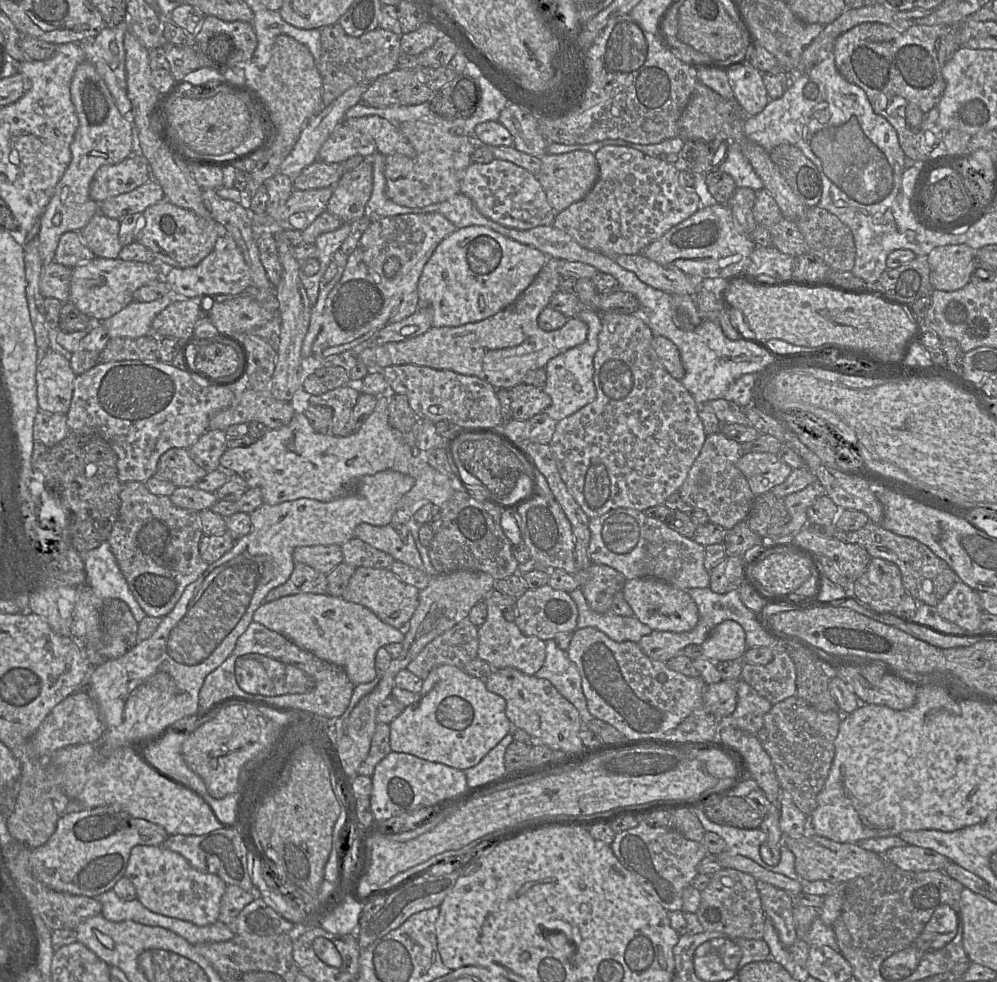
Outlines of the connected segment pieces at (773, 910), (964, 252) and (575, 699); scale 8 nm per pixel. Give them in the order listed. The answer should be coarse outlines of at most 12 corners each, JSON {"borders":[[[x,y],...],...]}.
{"borders":[[[764,882],[757,889],[781,944],[797,939],[793,896]],[[937,246],[927,257],[934,289],[970,282],[976,250]],[[553,639],[544,642],[546,657],[535,676],[550,681],[578,710],[588,710],[575,663]]]}

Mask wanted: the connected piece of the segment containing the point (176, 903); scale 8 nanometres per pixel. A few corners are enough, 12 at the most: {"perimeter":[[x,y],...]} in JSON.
{"perimeter":[[162,845],[124,877],[151,912],[206,926],[227,884]]}

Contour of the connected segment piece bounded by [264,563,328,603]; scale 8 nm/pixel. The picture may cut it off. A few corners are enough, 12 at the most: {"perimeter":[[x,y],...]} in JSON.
{"perimeter":[[294,563],[264,603],[302,593],[327,594],[327,575]]}

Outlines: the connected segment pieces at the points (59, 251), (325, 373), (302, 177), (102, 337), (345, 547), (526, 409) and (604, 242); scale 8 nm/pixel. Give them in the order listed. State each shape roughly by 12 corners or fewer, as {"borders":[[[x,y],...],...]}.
{"borders":[[[79,232],[61,235],[54,262],[75,268],[94,258]],[[317,368],[303,381],[310,395],[353,385],[348,368]],[[316,161],[293,180],[294,190],[334,187],[342,163]],[[102,322],[90,331],[69,355],[75,375],[98,364],[110,339]],[[355,536],[341,545],[343,562],[389,569],[391,555]],[[520,383],[511,389],[515,420],[527,421],[545,412],[551,397]],[[598,150],[595,185],[555,228],[641,253],[702,208],[659,157]]]}

